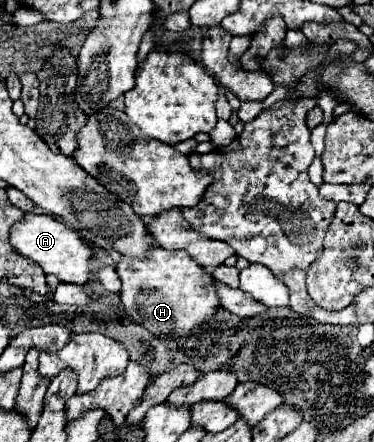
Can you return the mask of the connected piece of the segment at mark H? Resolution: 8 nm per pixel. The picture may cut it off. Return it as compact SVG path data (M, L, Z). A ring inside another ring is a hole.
M152 246L146 252L146 258L122 256L122 260L116 264L116 272L122 280L120 300L126 308L126 314L162 338L194 334L194 330L198 330L202 322L208 322L220 306L212 288L214 278L184 250Z

